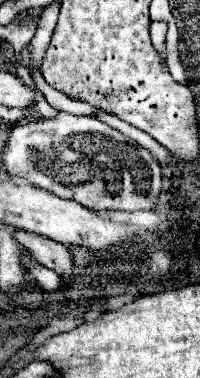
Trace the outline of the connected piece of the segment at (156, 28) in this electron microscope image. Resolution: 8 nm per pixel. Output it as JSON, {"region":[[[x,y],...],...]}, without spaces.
{"region":[[[151,22],[151,40],[157,50],[157,54],[163,56],[163,62],[167,66],[167,46],[165,46],[165,34],[167,34],[167,24],[165,22]]]}

